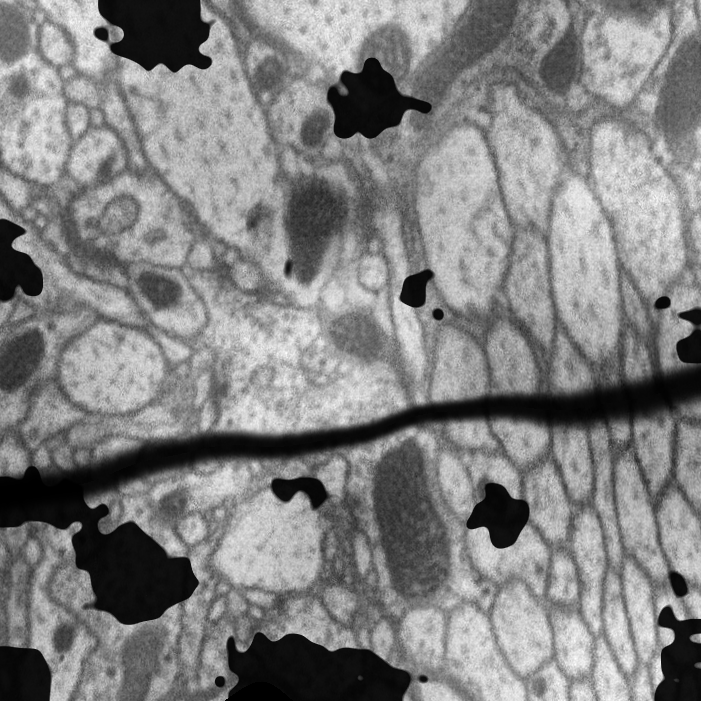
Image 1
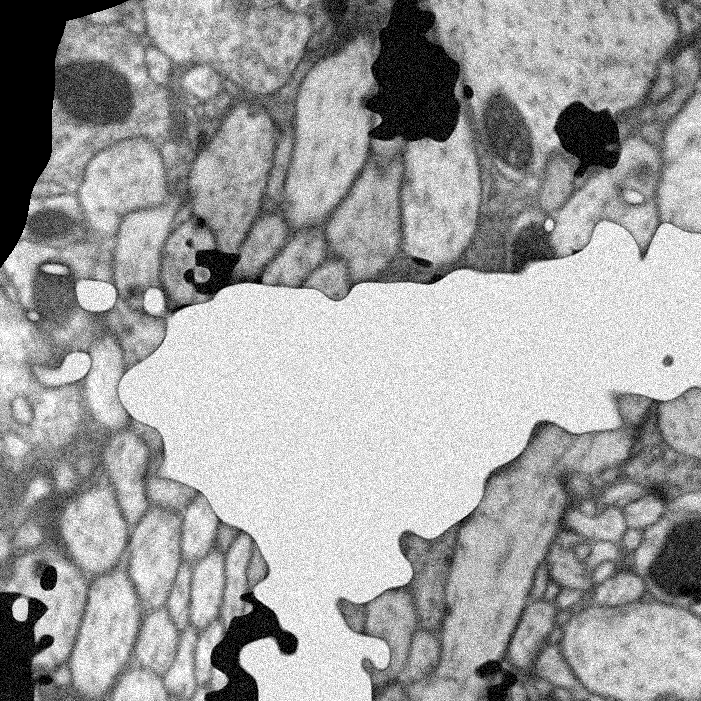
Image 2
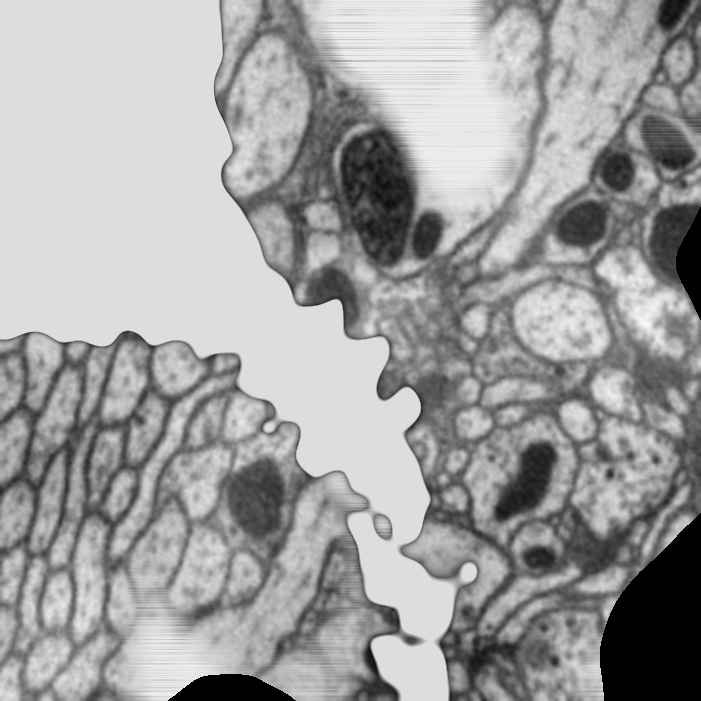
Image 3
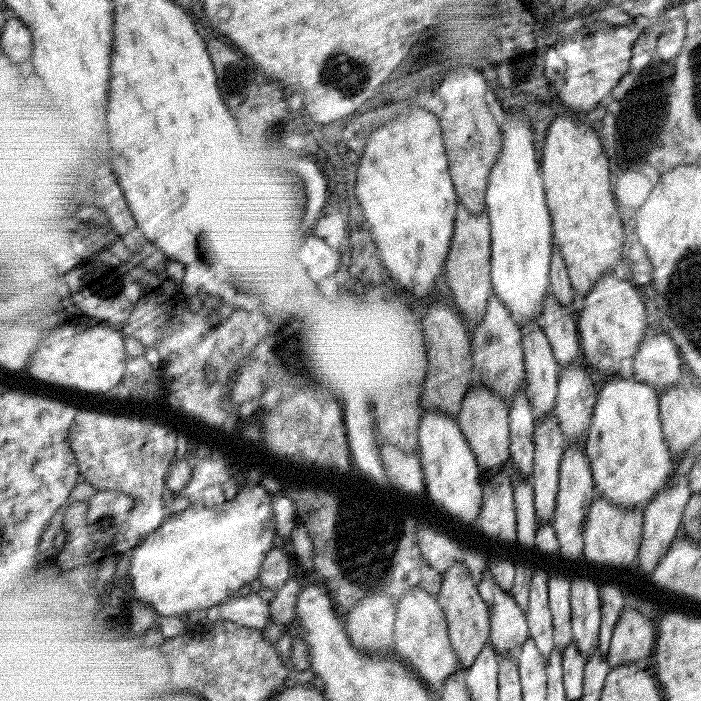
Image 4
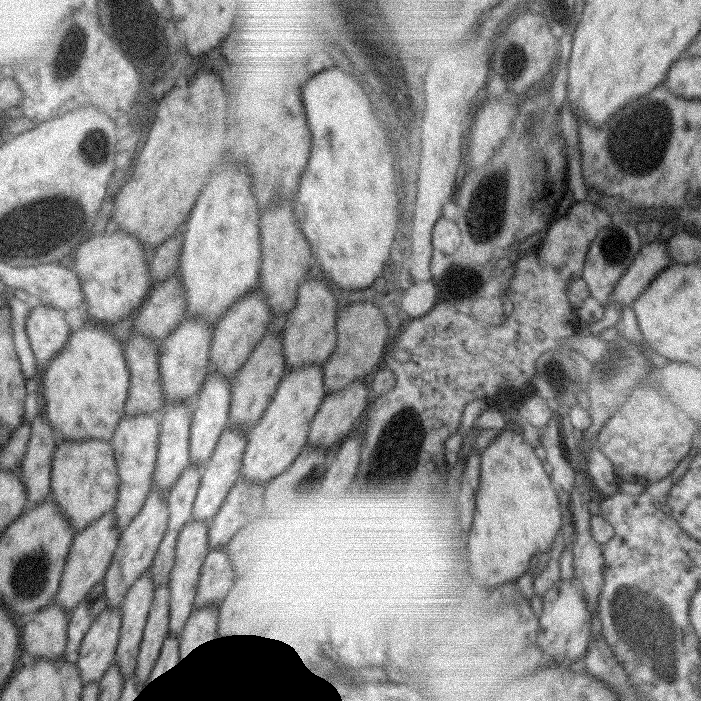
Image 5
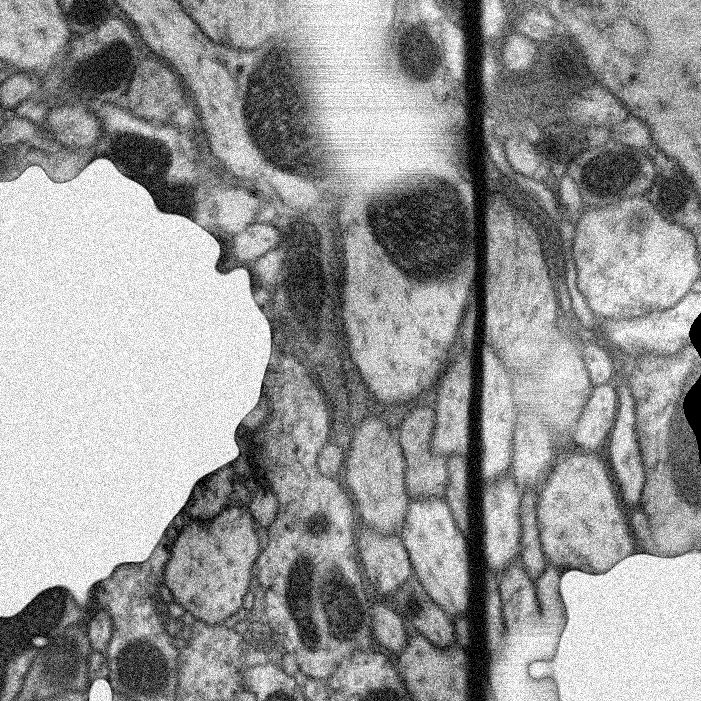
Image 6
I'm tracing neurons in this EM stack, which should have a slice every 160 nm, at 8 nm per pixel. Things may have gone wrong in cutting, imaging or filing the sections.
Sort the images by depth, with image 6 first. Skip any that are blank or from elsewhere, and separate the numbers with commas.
6, 5, 1, 4, 3, 2

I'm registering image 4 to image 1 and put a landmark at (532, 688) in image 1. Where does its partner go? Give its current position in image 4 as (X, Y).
(472, 700)

